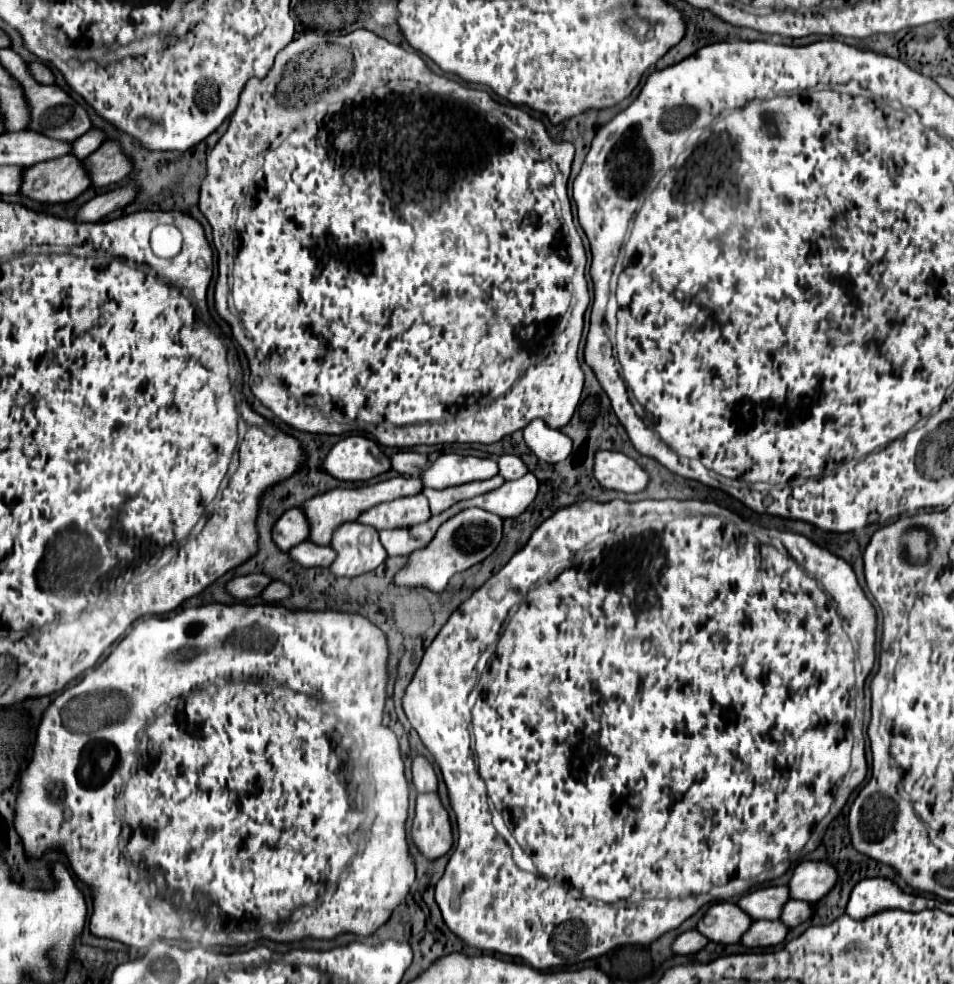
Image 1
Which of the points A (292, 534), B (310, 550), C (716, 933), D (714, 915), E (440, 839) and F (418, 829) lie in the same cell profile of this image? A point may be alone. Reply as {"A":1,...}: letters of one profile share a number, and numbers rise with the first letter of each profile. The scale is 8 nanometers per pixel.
{"A":1,"B":2,"C":3,"D":3,"E":4,"F":4}

